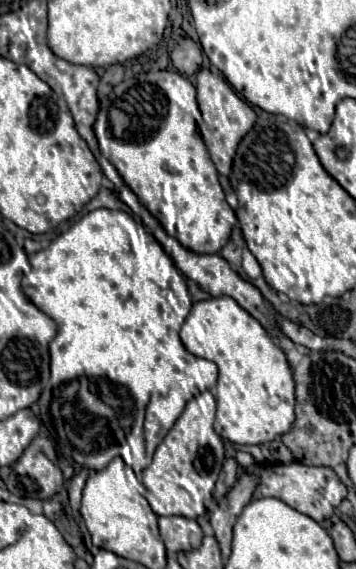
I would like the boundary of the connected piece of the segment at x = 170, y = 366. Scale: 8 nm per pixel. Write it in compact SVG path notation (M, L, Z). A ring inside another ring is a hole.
M104 208L84 215L78 223L72 224L66 233L62 233L48 249L28 255L28 261L32 265L32 271L22 279L22 291L38 309L42 309L58 325L58 335L49 344L50 371L52 371L50 383L54 387L54 393L51 388L45 388L38 401L40 419L52 420L54 426L52 421L42 421L42 424L55 431L54 413L62 413L60 417L62 441L66 439L66 443L70 443L70 453L62 451L62 455L74 459L80 467L86 467L90 471L102 471L114 457L122 456L118 433L124 433L124 425L130 419L130 467L134 466L131 450L134 456L146 454L147 459L145 466L141 465L139 472L135 472L137 475L140 474L152 462L154 449L158 447L162 437L172 429L174 421L180 417L182 409L186 407L186 401L194 399L202 391L208 391L218 379L218 367L212 361L188 353L180 339L180 327L192 307L184 275L178 273L178 269L170 263L170 257L164 253L162 245L147 233L145 227L134 220L131 214ZM84 377L86 379L98 377L106 381L108 403L106 403L106 413L102 413L102 417L110 417L118 433L110 433L110 425L106 423L102 423L100 427L98 413L84 409L84 397L80 397L82 387L86 387L86 393L90 395L94 395L96 391L94 397L98 397L96 381L92 379L84 381ZM78 413L90 413L90 417L76 419Z

